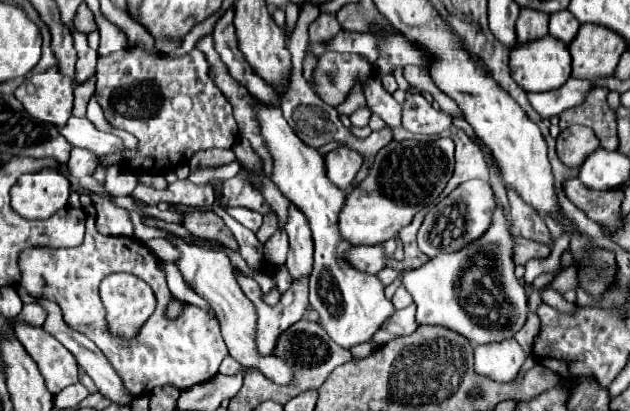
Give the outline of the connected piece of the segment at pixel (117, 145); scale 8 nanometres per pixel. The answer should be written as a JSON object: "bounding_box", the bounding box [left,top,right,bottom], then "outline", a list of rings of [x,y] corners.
{"bounding_box":[61,116,123,156],"outline":[[[71,116],[69,122],[61,128],[61,134],[69,140],[71,146],[87,148],[97,156],[107,156],[109,152],[121,152],[123,148],[123,142],[117,136],[99,132],[87,118]]]}

